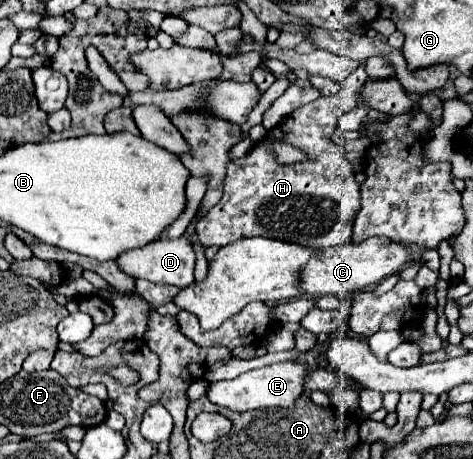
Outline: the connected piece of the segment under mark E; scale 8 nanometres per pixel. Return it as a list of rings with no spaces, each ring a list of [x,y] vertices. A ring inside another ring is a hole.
[[[285,361],[285,363],[273,363],[261,369],[253,369],[247,373],[241,373],[239,377],[231,379],[231,381],[215,381],[209,383],[207,389],[207,399],[213,405],[219,407],[227,407],[231,411],[253,411],[253,409],[269,409],[269,407],[293,407],[295,399],[299,395],[303,395],[303,379],[309,371],[313,371],[315,367],[303,365],[303,363],[295,363],[295,361]]]

